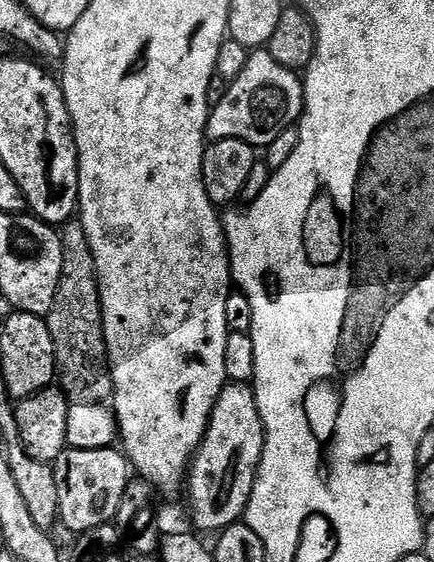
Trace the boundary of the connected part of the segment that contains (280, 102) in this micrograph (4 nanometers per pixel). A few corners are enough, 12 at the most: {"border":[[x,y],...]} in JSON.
{"border":[[251,50],[206,120],[207,140],[275,142],[302,79]]}

